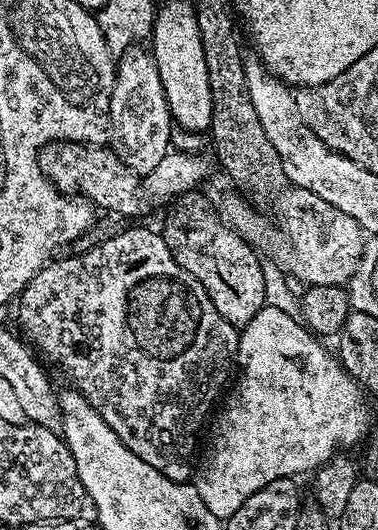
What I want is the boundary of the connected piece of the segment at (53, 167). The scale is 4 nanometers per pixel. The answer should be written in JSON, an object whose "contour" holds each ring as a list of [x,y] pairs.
{"contour":[[[54,141],[46,143],[37,152],[37,160],[41,172],[62,193],[79,195],[100,210],[102,207],[105,211],[118,211],[121,215],[129,215],[137,207],[139,176],[108,146]]]}

